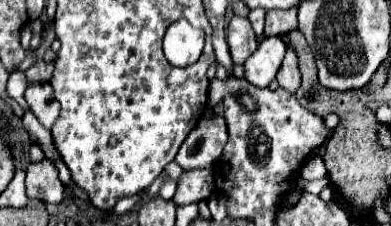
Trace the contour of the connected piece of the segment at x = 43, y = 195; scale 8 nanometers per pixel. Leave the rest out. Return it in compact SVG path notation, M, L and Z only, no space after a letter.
M50 160L30 164L26 170L28 198L44 204L60 204L64 200L64 184L58 178L58 170Z

